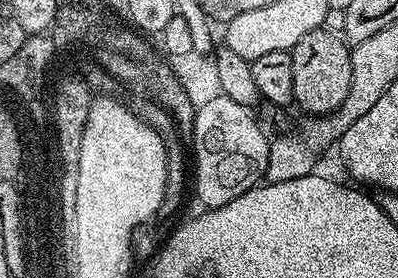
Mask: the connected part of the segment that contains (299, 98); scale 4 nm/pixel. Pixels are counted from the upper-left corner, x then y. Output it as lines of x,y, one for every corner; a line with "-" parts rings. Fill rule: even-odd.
317,30
306,34
292,49
294,62
294,104
304,114
327,116
340,108
350,90
350,62
352,54
343,39
329,32

